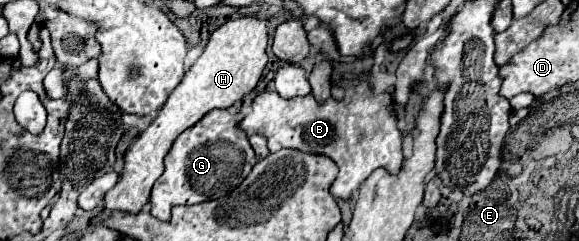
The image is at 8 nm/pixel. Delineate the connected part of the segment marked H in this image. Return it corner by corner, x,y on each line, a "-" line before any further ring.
241,17
229,19
221,27
217,27
203,51
203,55
193,63
179,89
171,93
165,107
159,111
157,119
145,129
145,133
135,141
135,145
125,153
125,173
121,181
103,197
103,209
93,219
91,225
105,225
113,213
139,213
147,201
153,183
163,173
163,159
169,153
173,141
191,125
195,125
205,113
217,107
231,107
249,95
263,77
263,71
269,63
267,57
269,43
269,27
265,19
259,17

